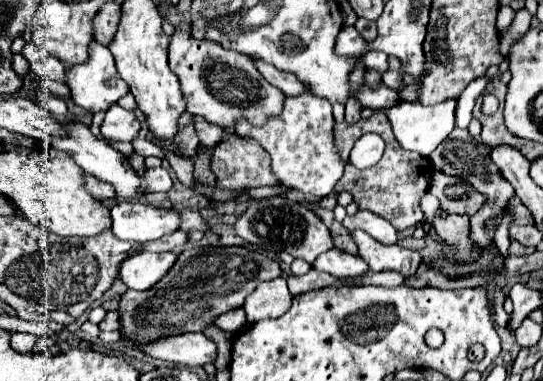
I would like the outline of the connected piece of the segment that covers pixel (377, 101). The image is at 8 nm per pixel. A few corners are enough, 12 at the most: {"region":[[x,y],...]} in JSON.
{"region":[[381,83],[377,89],[361,87],[355,97],[363,107],[393,107],[399,95]]}

